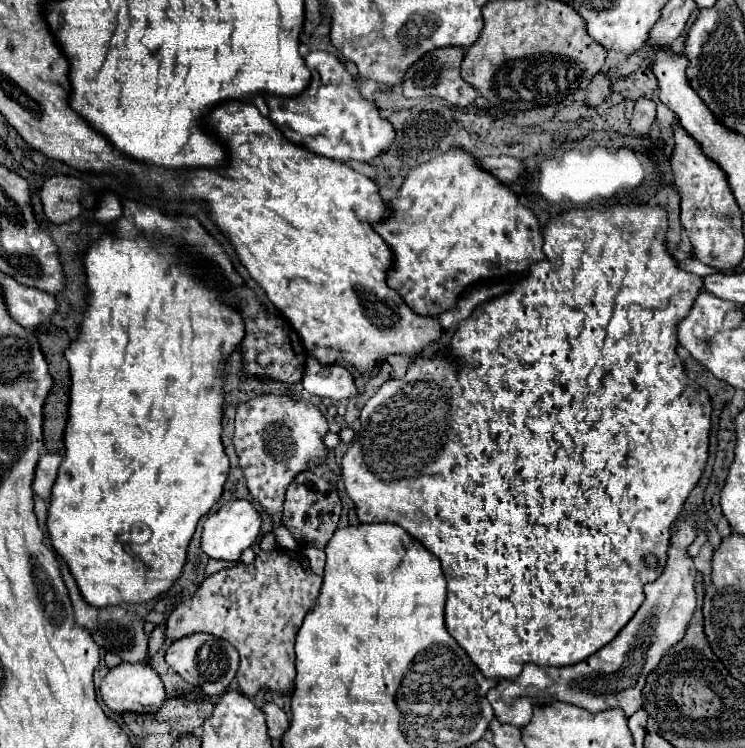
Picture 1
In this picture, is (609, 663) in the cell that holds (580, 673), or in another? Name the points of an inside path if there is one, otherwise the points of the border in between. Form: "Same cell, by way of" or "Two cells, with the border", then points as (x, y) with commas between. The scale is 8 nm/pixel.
Same cell, by way of (595, 667)

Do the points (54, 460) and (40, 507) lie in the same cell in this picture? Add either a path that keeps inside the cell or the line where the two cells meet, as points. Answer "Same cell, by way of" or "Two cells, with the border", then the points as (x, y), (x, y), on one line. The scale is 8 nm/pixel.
Two cells, with the border (35, 495), (38, 495), (44, 501), (48, 502)

